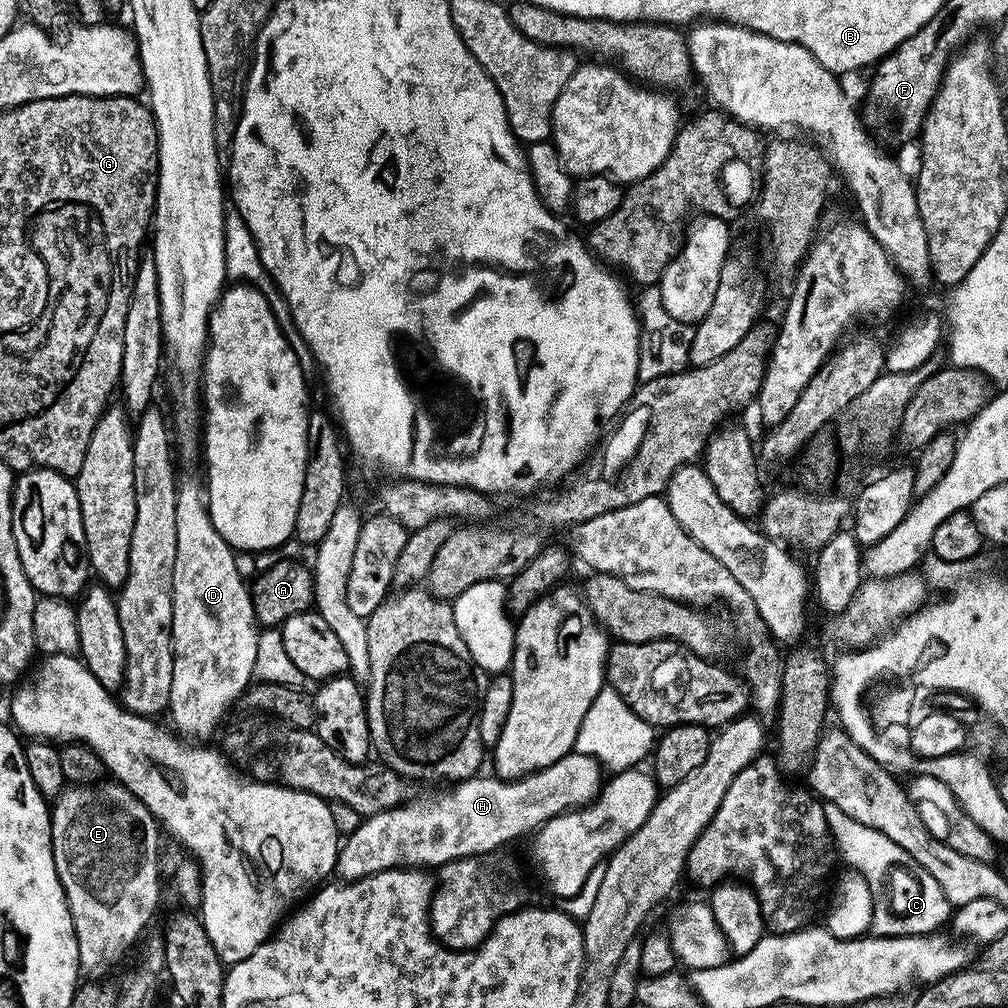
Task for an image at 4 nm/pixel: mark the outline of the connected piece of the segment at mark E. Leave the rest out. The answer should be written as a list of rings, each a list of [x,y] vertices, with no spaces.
[[[108,778],[95,784],[65,787],[50,808],[54,870],[62,882],[68,909],[78,938],[81,973],[100,978],[111,964],[124,956],[132,943],[141,939],[144,927],[160,904],[160,836],[162,829],[140,799],[124,784]]]

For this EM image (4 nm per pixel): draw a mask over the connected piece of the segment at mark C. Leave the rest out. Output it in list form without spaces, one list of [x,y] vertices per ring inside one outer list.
[[[837,827],[834,836],[839,847],[843,851],[845,848],[849,852],[847,867],[851,871],[860,872],[868,879],[872,899],[871,935],[926,936],[930,932],[943,929],[950,920],[950,905],[946,894],[942,894],[942,886],[938,886],[938,882],[934,882],[934,874],[926,874],[926,870],[922,870],[922,866],[918,866],[918,862],[914,862],[914,858],[910,858],[910,854],[906,854],[902,850],[902,846],[890,842],[890,838],[886,838],[886,834],[873,828],[866,828],[863,831],[848,828]]]

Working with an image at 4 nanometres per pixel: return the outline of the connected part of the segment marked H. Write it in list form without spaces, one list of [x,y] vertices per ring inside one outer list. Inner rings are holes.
[[[573,750],[569,752],[568,755],[558,758],[558,762],[554,762],[550,766],[546,766],[537,772],[531,772],[529,776],[524,776],[520,780],[502,780],[492,774],[489,774],[489,776],[477,774],[468,780],[453,783],[451,787],[449,787],[452,788],[449,792],[436,792],[433,796],[423,796],[423,794],[417,795],[402,806],[391,808],[382,814],[374,814],[373,816],[361,819],[359,821],[360,825],[358,825],[349,836],[346,836],[346,839],[340,845],[340,853],[336,856],[335,875],[337,877],[340,875],[341,877],[339,877],[339,879],[344,882],[349,880],[361,880],[370,874],[378,874],[387,868],[420,868],[421,866],[428,866],[424,864],[441,866],[450,863],[451,860],[466,859],[468,856],[478,856],[482,855],[483,852],[495,852],[503,849],[505,846],[508,846],[506,844],[510,843],[511,840],[516,840],[519,836],[526,835],[527,832],[528,835],[535,833],[536,829],[543,826],[550,818],[554,818],[563,812],[571,812],[574,808],[582,808],[585,804],[591,804],[592,801],[600,795],[600,789],[602,787],[600,772],[602,773],[602,765],[599,760],[594,759],[593,756],[587,756],[586,754]]]

